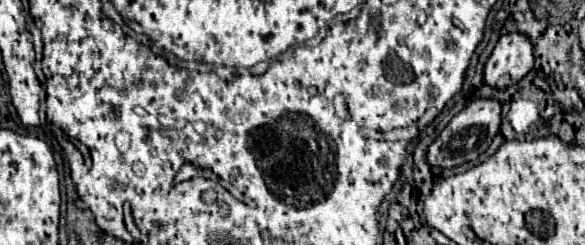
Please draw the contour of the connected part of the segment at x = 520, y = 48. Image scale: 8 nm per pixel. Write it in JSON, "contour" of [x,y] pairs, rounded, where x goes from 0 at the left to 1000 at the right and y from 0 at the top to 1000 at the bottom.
{"contour":[[[899,135],[855,151],[827,265],[827,339],[848,363],[885,339],[913,273],[913,176]]]}

